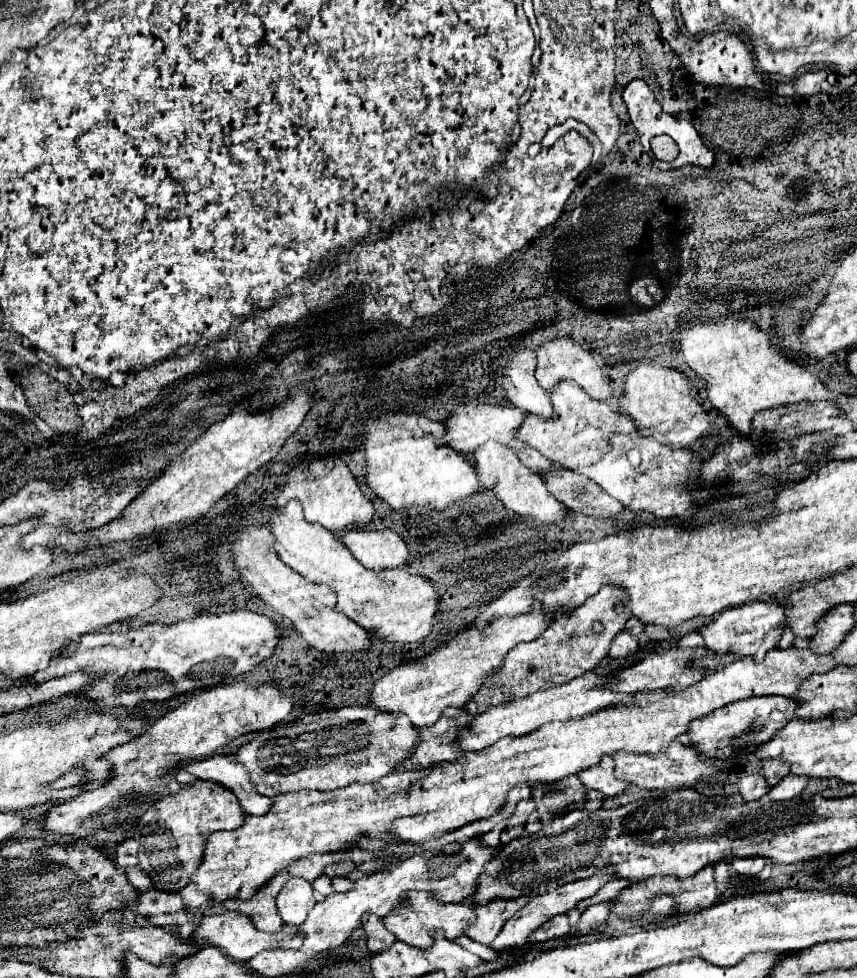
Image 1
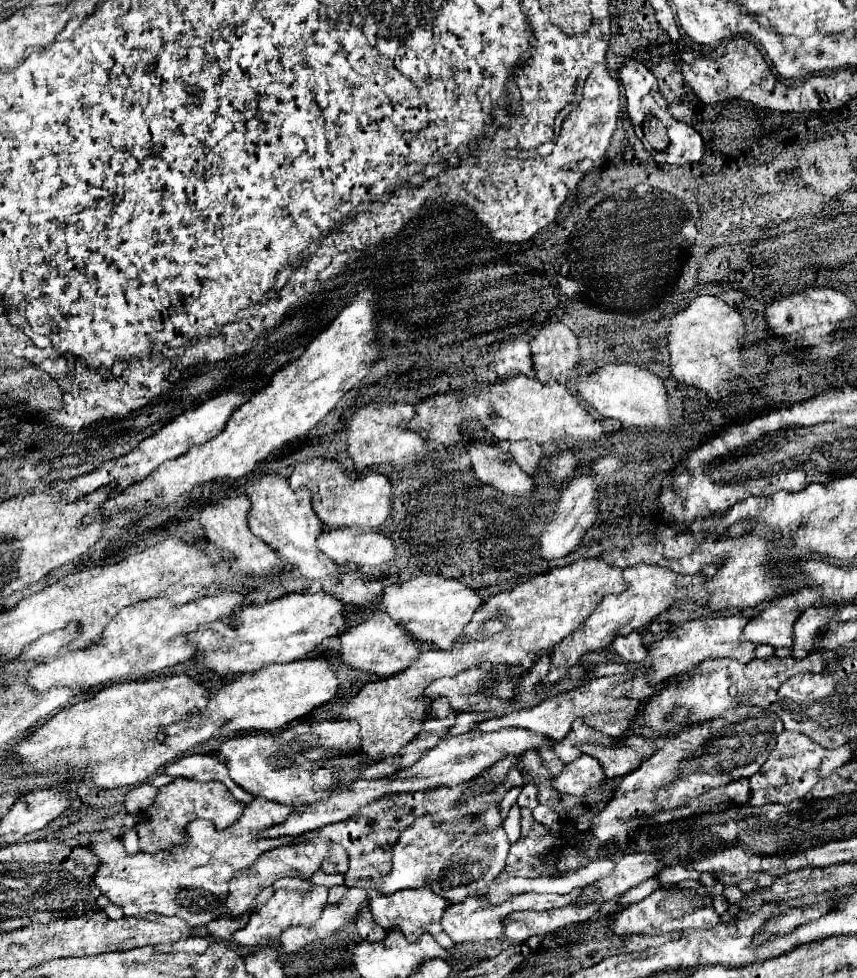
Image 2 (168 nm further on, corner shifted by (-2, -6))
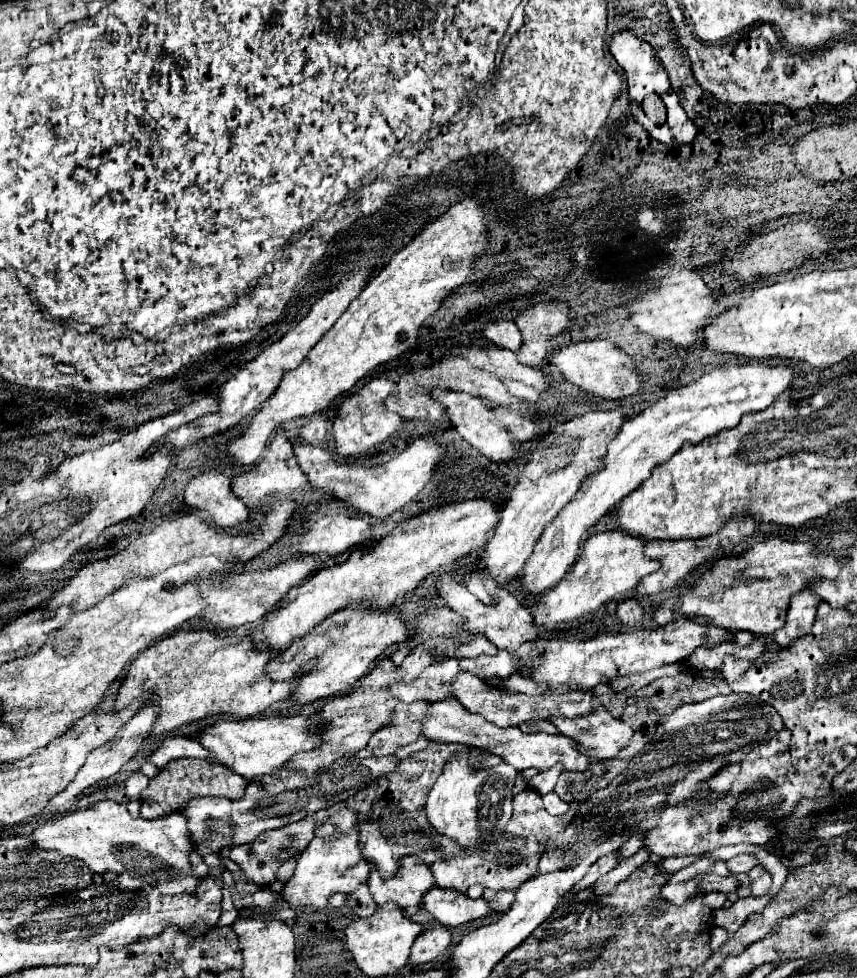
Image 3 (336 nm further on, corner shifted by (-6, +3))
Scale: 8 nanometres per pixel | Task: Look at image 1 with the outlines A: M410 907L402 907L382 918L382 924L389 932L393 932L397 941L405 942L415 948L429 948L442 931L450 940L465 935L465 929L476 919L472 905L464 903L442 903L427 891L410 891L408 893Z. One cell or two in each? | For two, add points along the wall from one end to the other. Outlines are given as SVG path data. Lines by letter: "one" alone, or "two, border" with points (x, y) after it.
A: one

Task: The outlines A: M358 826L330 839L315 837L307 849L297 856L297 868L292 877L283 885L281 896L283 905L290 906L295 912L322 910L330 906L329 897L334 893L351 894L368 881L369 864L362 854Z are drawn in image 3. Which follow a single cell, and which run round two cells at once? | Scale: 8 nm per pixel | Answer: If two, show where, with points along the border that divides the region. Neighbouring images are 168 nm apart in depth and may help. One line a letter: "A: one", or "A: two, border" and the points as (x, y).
A: one

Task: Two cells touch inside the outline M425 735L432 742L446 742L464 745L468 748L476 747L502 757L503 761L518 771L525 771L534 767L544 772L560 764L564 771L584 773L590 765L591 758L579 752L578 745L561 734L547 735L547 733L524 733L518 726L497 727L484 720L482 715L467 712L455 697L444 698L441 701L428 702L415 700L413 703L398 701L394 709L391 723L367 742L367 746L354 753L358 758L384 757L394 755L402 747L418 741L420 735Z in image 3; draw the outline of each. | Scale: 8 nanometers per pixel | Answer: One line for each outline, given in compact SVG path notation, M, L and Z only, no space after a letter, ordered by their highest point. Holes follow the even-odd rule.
M455 697L444 698L441 701L430 702L428 712L423 720L422 735L432 739L432 742L446 742L476 747L502 757L503 761L518 771L534 767L544 772L560 764L564 771L584 773L590 765L591 758L579 752L578 745L561 734L524 733L518 726L497 727L484 720L482 715L467 712Z
M415 700L413 703L398 701L391 723L367 742L367 746L354 753L358 758L384 757L394 755L402 747L418 741L422 734L423 720L430 702Z

